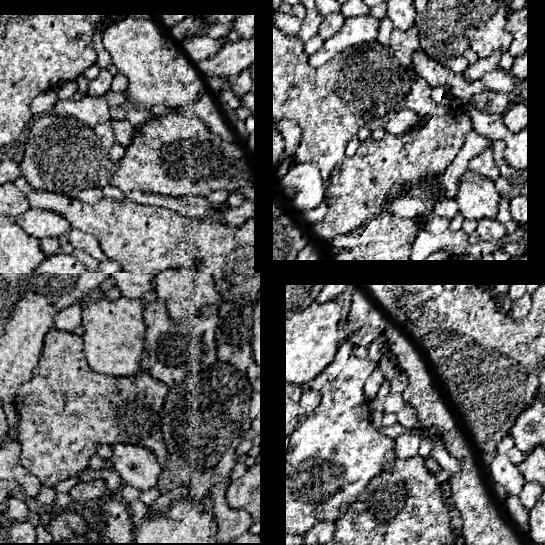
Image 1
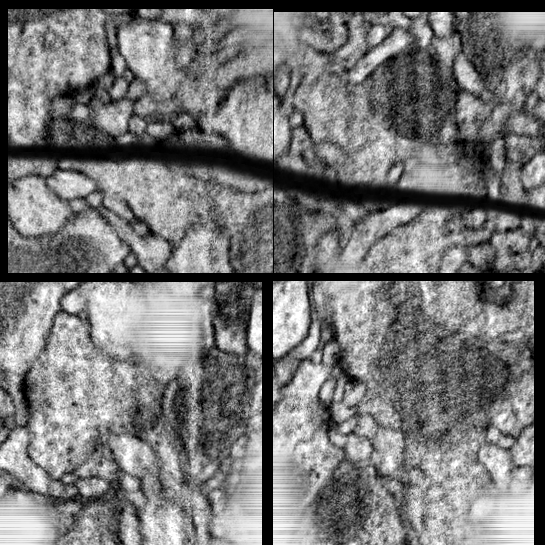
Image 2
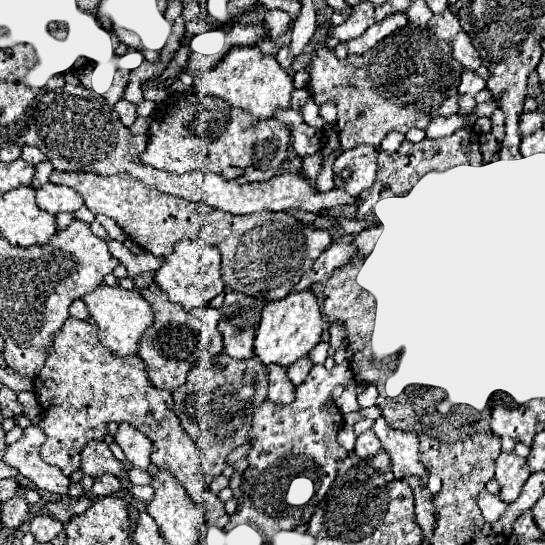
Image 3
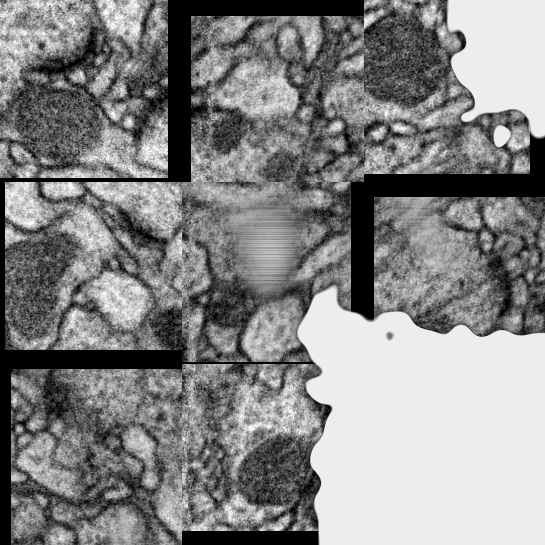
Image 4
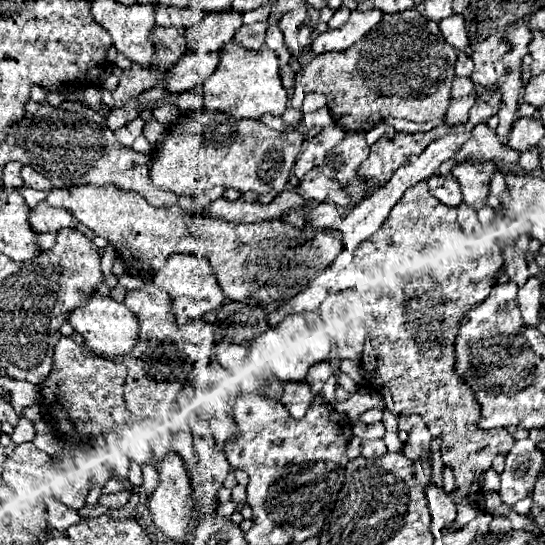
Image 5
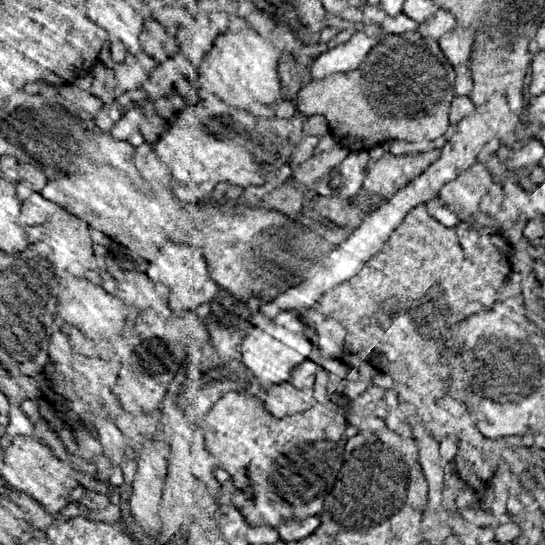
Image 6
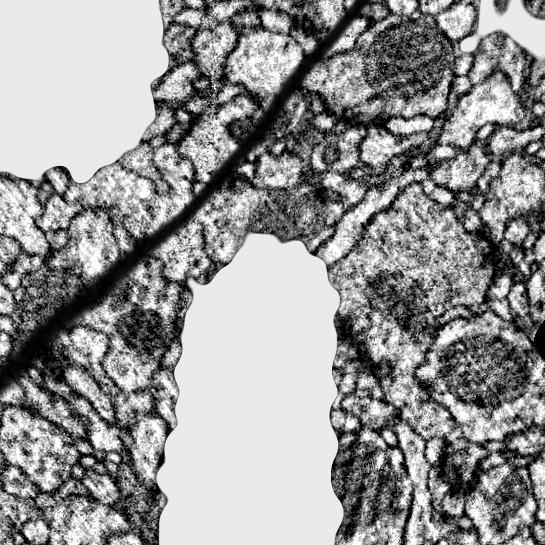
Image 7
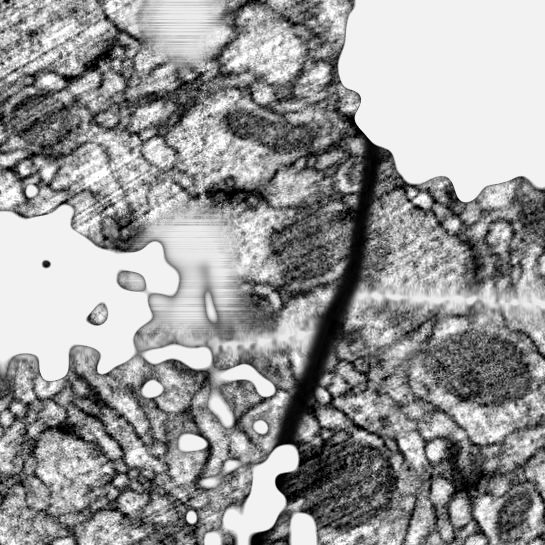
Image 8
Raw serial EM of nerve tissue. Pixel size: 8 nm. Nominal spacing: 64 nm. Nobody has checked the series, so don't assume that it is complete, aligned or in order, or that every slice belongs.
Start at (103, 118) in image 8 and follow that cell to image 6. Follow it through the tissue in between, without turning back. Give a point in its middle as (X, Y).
(105, 118)

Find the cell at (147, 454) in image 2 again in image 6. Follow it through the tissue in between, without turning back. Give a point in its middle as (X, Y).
(108, 434)

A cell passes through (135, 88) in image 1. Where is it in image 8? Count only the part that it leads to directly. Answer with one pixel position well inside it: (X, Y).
(123, 0)

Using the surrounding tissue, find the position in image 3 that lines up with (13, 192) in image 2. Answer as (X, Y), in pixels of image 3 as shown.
(3, 205)

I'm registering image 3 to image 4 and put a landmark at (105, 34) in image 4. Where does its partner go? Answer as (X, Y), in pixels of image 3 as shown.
(119, 38)

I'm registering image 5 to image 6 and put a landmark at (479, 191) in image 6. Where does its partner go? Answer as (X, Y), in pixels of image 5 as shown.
(479, 170)

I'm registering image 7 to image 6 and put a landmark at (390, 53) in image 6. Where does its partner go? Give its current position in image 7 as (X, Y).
(389, 32)

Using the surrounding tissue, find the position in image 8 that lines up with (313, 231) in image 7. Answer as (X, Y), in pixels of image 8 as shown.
(339, 252)

